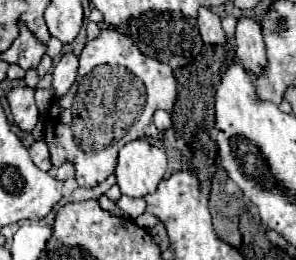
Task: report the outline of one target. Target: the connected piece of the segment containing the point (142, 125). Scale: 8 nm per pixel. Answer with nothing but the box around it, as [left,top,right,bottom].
[45,28,177,188]

